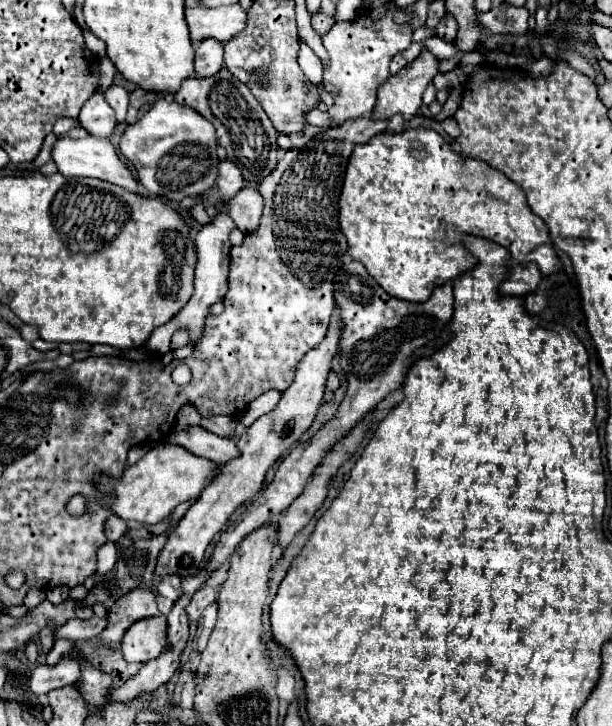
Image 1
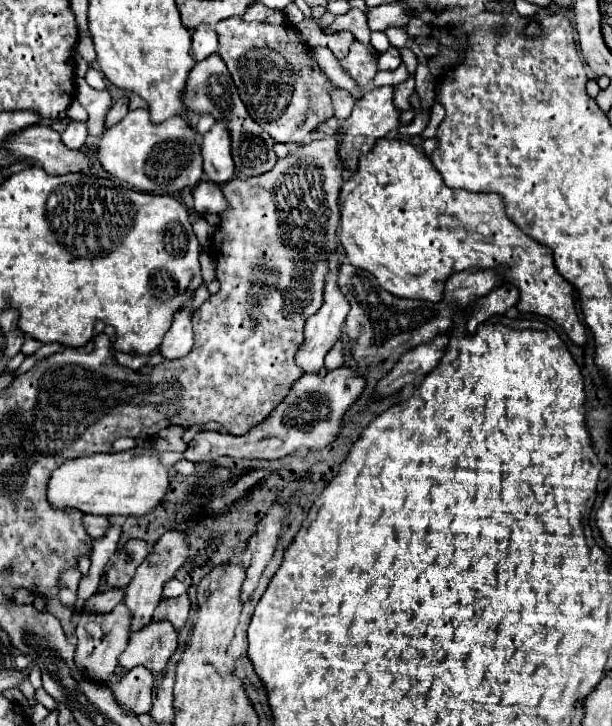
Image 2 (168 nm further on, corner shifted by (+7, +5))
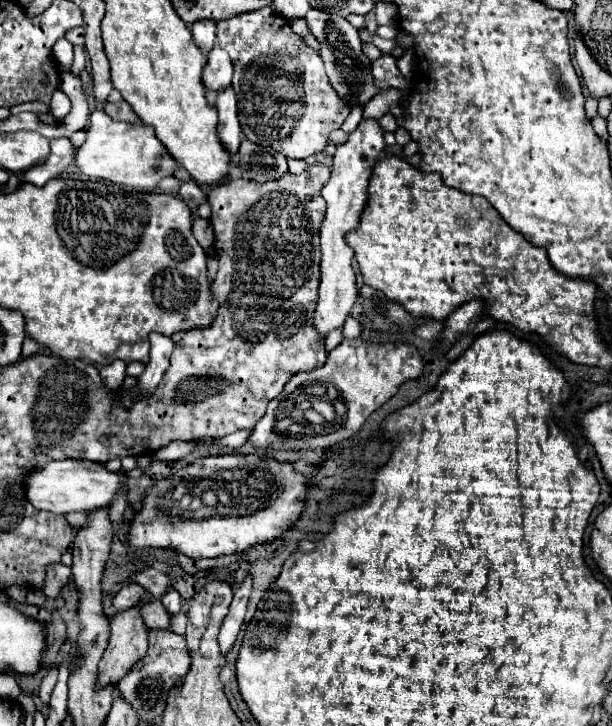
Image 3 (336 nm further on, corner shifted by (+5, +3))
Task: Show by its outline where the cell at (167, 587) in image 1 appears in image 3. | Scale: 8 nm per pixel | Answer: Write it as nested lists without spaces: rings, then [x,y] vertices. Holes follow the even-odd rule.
[[[172,588],[170,592],[166,592],[166,596],[162,596],[162,598],[160,598],[160,602],[164,604],[166,612],[168,612],[168,614],[172,614],[172,616],[176,616],[176,614],[180,612],[180,608],[182,608],[180,594],[178,594],[174,588]]]

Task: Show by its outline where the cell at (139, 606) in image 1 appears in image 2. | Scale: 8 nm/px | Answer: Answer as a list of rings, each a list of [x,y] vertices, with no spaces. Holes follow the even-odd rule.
[[[120,602],[110,614],[80,616],[80,622],[76,626],[76,636],[78,636],[76,664],[80,664],[90,678],[96,678],[98,682],[108,682],[118,664],[118,656],[122,654],[128,642],[130,624],[132,624],[132,614],[124,602]]]

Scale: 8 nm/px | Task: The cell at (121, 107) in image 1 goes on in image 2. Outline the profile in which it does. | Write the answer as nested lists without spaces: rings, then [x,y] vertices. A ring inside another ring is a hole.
[[[76,78],[76,100],[88,112],[88,132],[92,136],[104,132],[104,118],[112,106],[108,90],[94,90],[86,84],[84,78]]]

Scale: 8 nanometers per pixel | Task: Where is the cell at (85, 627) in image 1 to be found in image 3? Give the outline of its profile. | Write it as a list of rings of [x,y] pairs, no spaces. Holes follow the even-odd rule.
[[[130,584],[130,586],[124,586],[116,594],[114,606],[116,606],[116,610],[126,610],[126,608],[132,608],[134,604],[138,604],[144,596],[146,596],[146,590],[140,584]]]

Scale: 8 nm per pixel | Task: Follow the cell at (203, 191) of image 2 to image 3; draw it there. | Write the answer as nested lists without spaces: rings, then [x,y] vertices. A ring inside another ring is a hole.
[[[188,180],[188,182],[182,182],[180,184],[180,188],[178,188],[178,194],[182,196],[182,200],[194,200],[194,202],[204,202],[206,198],[204,198],[204,194],[202,194],[202,190],[198,188],[198,184],[196,182],[192,182],[192,180]]]

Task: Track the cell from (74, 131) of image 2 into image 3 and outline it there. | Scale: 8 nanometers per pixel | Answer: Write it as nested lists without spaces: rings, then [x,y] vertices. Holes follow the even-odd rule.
[[[68,138],[50,140],[50,150],[52,150],[50,156],[48,156],[42,164],[26,170],[26,172],[22,174],[22,178],[20,178],[20,182],[24,182],[24,184],[30,182],[30,184],[34,184],[34,186],[42,186],[42,184],[46,184],[48,180],[56,178],[70,162],[74,162],[74,152],[76,152],[76,148],[72,146],[72,142],[70,142]]]

